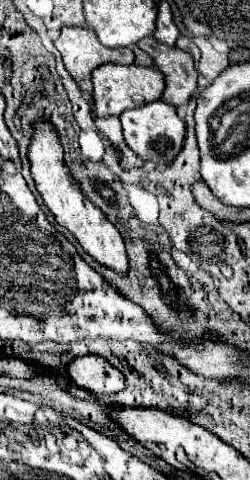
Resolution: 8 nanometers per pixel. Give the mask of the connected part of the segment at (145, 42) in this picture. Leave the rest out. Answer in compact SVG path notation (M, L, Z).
M154 35L138 41L138 47L154 59L154 65L166 77L166 89L162 101L176 107L188 103L188 99L196 89L196 79L198 79L198 71L194 69L192 55L178 47L162 45L160 41L156 41Z

